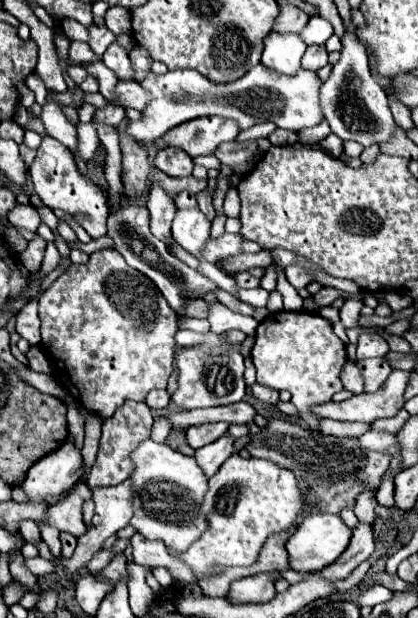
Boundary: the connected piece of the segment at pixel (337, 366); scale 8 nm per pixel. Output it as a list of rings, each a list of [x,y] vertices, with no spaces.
[[[305,310],[273,312],[259,324],[251,356],[257,368],[257,384],[271,390],[289,390],[299,416],[313,432],[319,432],[319,418],[311,408],[329,402],[331,396],[343,388],[339,374],[347,362],[345,344],[333,332],[331,322]]]

